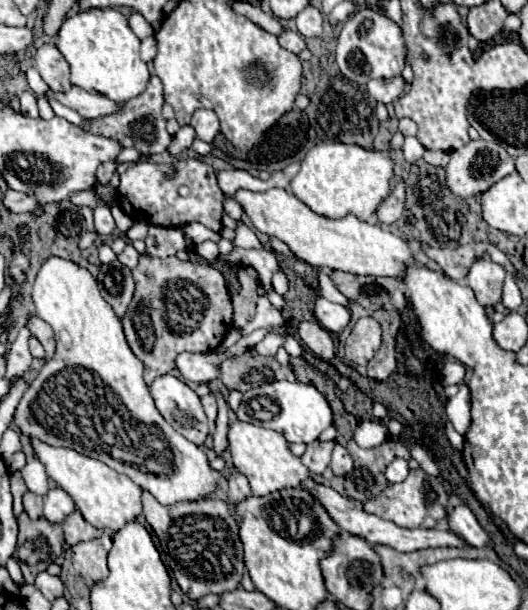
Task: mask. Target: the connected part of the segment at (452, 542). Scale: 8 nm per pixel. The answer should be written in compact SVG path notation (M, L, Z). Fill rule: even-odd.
M306 478L302 482L302 488L308 488L320 502L322 506L328 510L328 514L338 522L338 526L358 538L364 538L370 544L384 544L384 546L392 546L398 552L414 552L414 550L422 550L422 548L436 548L436 546L466 546L464 540L460 536L456 536L454 532L446 530L446 528L430 528L430 530L408 530L408 528L400 528L394 522L382 520L374 514L368 514L362 510L362 506L346 496L340 496L336 490L316 484L312 482L312 478Z

